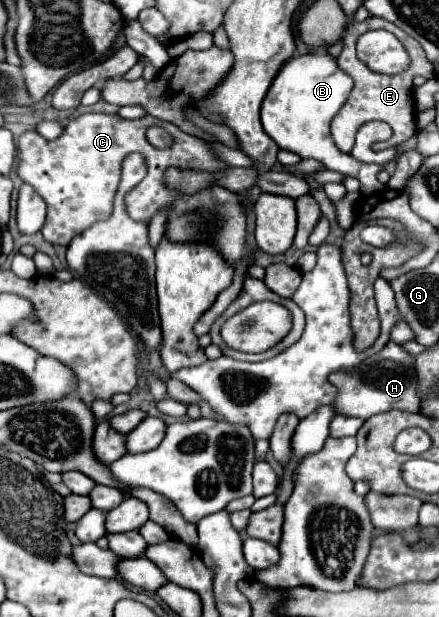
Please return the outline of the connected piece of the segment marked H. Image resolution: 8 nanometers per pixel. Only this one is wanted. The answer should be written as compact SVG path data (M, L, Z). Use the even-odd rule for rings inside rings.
M387 342L387 346L379 352L369 356L365 362L361 362L353 370L339 370L329 376L333 386L337 388L335 396L335 412L343 416L355 416L361 420L367 420L379 412L389 412L389 410L405 410L405 412L419 412L421 400L417 398L417 378L413 370L413 358L395 342Z

